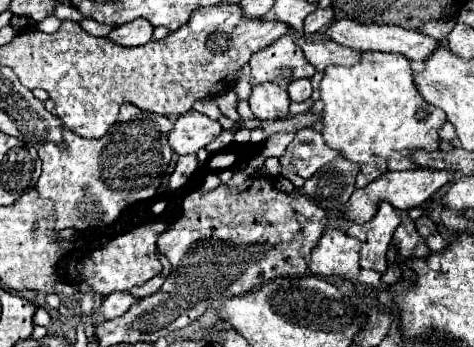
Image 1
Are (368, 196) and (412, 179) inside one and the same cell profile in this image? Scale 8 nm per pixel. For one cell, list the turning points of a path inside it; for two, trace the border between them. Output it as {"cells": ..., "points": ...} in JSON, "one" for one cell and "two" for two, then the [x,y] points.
{"cells":"one","points":[[382,193],[389,191]]}

